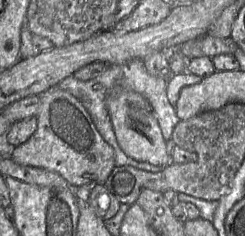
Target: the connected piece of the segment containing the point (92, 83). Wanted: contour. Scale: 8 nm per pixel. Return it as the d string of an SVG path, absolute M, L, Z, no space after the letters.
M133 59L123 64L109 65L109 67L103 73L87 81L81 81L73 76L69 76L57 85L57 87L69 92L71 95L73 95L83 103L88 113L90 114L91 119L96 126L96 129L103 137L103 139L113 148L115 153L116 166L128 165L151 173L159 173L164 169L164 167L154 166L146 162L139 162L126 155L126 153L121 149L120 145L117 142L109 112L107 110L106 98L108 97L110 92L118 89L132 90L144 96L152 105L159 126L161 128L162 135L164 139L168 141L172 139L173 130L181 120L176 114L175 107L168 100L167 86L168 80L154 77L148 73L145 67L145 63L142 59Z

